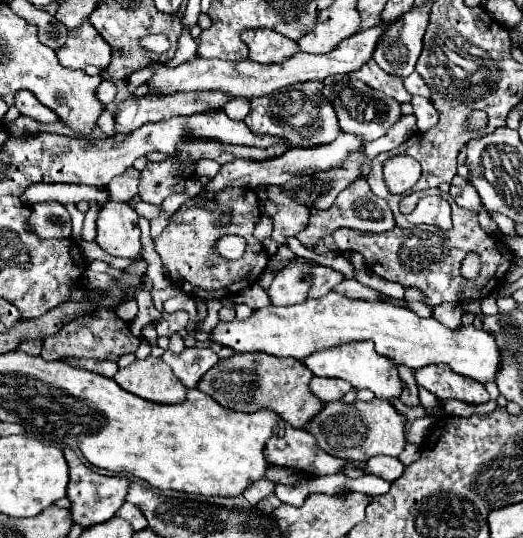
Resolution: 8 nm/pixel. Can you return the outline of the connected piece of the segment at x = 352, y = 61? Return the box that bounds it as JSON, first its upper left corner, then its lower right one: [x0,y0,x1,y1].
[148,24,386,98]

